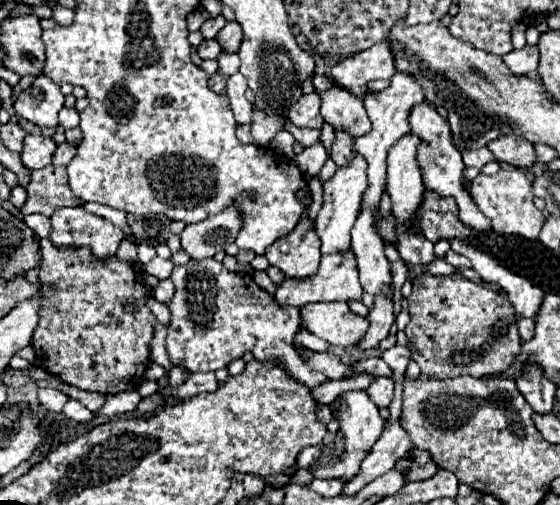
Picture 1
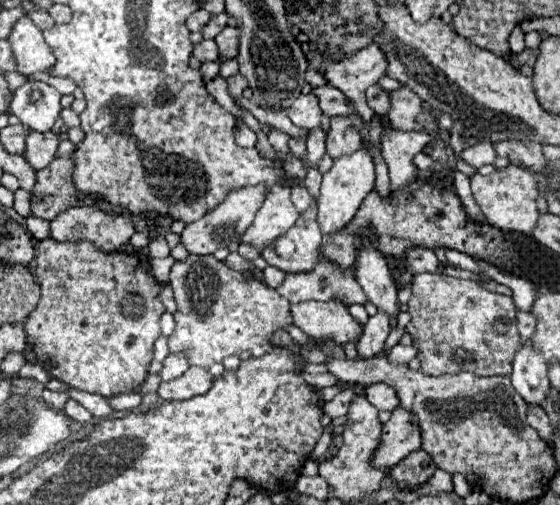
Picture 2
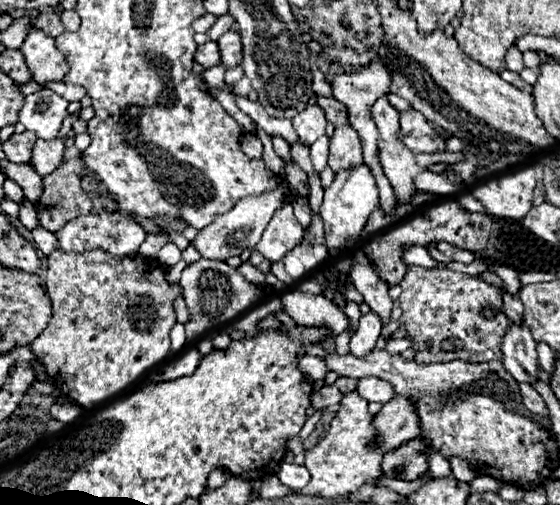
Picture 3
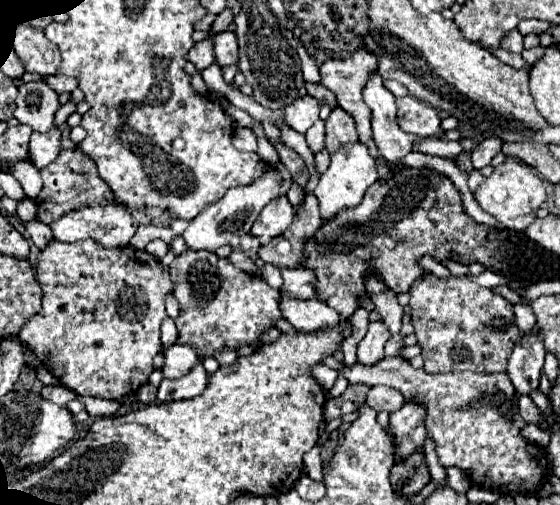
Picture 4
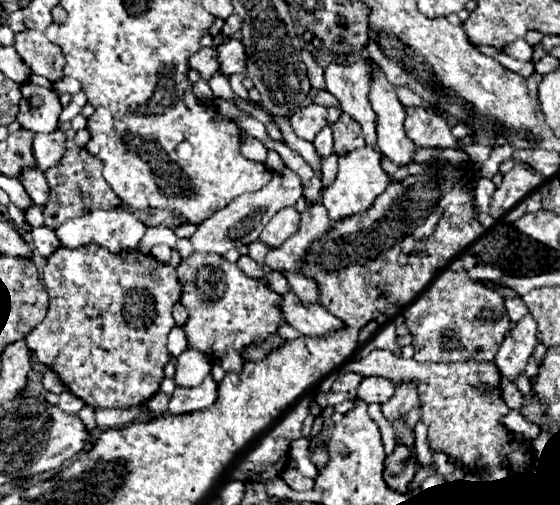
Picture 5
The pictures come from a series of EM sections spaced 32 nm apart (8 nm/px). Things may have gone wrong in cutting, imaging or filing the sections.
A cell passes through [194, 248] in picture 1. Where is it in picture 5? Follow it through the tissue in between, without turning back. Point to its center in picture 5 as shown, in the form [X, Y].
[235, 227]

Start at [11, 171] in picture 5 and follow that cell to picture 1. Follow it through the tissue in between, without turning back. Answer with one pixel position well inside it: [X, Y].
[12, 135]

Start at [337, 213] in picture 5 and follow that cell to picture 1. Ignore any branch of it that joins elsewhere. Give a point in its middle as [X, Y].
[342, 195]

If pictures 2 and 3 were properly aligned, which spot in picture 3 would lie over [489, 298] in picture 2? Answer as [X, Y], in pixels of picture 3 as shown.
[478, 287]

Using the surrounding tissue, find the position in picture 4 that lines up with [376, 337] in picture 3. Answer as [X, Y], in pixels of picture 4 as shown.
[384, 342]

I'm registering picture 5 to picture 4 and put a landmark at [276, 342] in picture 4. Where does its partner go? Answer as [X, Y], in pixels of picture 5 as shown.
[285, 350]

